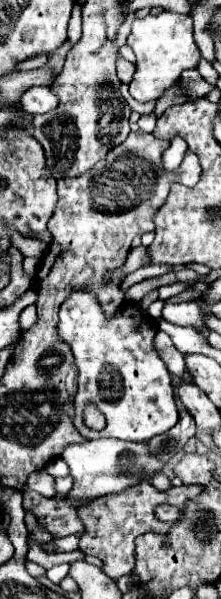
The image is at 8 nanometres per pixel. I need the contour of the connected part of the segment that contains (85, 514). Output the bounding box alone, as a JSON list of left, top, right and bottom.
[78,481,201,581]

